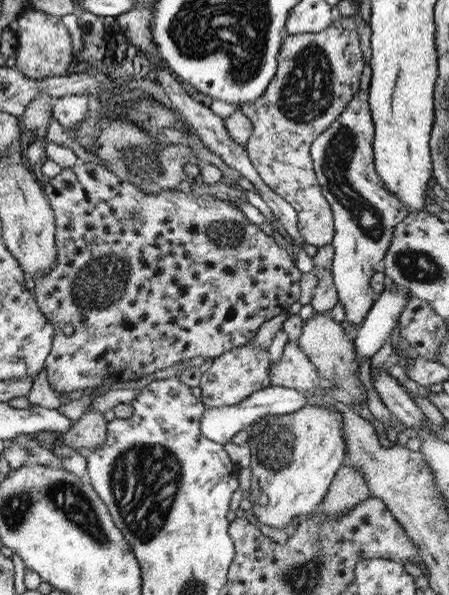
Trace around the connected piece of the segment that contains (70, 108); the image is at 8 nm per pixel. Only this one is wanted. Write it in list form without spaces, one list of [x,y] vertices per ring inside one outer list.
[[[74,93],[53,99],[51,116],[57,120],[65,133],[73,133],[80,126],[88,113],[86,109],[87,96],[84,93]]]

